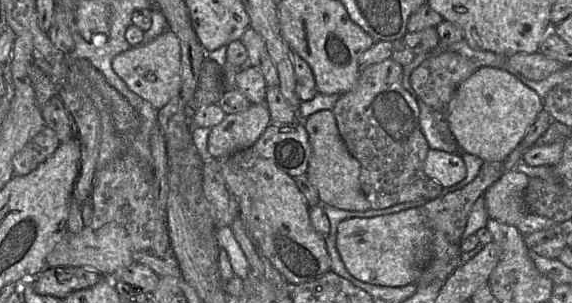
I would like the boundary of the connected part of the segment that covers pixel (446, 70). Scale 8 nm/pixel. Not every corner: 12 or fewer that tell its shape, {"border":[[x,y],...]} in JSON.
{"border":[[440,42],[410,76],[435,127],[457,142],[447,120],[457,87],[481,67],[508,70],[506,57]]}

